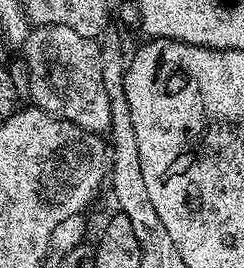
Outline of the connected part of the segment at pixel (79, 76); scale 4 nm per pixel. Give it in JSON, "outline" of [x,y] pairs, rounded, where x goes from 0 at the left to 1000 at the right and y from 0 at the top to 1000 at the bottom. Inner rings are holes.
{"outline":[[[143,101],[115,112],[111,146],[86,179],[94,220],[111,231],[111,340],[127,351],[123,381],[139,396],[164,399],[184,422],[221,429],[230,444],[262,444],[332,481],[377,496],[439,496],[455,485],[455,425],[447,422],[447,362],[430,347],[430,302],[414,302],[414,243],[406,239],[410,164],[389,146],[332,138],[332,123],[299,123],[299,108],[279,101]]]}

